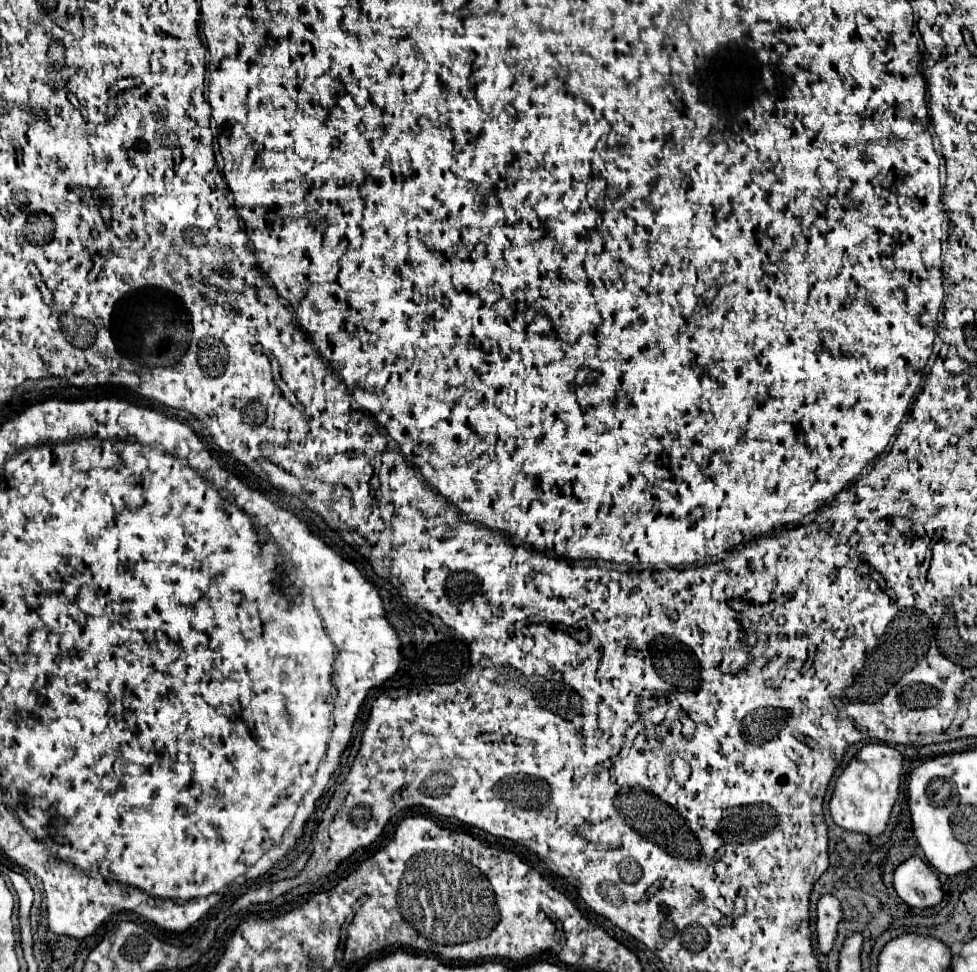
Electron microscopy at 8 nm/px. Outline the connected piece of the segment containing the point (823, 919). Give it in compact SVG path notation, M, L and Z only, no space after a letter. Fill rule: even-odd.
M833 894L823 896L817 904L817 946L821 952L831 952L841 918L841 902Z

